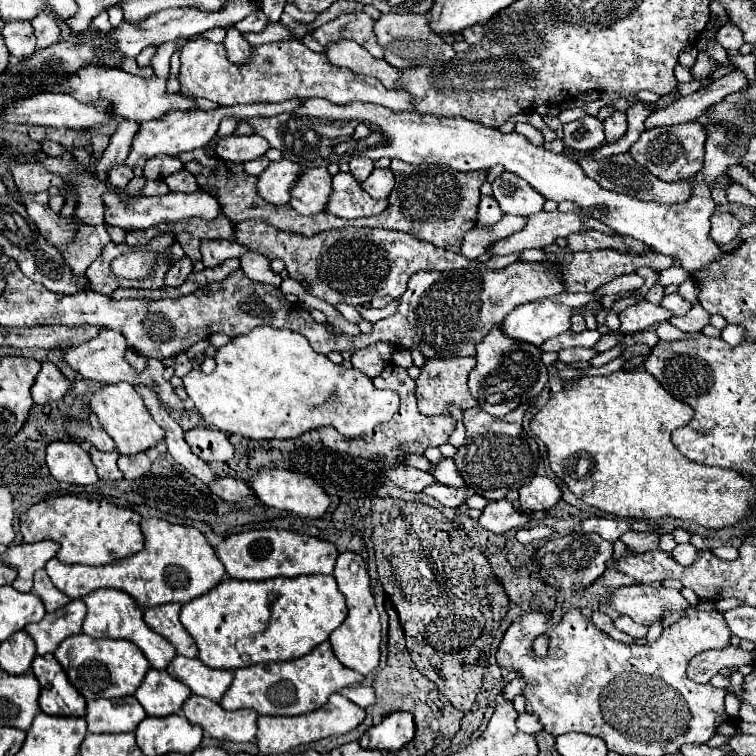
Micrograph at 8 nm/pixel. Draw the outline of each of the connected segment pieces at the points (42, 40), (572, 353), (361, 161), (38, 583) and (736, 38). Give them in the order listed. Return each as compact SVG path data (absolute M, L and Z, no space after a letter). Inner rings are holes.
M38 14L36 18L30 20L36 36L36 48L46 48L52 46L60 40L60 28L54 24L52 16L48 14Z
M566 348L562 352L558 352L558 358L566 364L572 364L572 362L580 362L580 360L590 360L598 354L598 350L594 348Z
M356 158L350 162L350 174L358 180L358 182L364 182L368 178L368 172L374 170L374 164L370 158Z
M38 570L38 572L34 574L34 588L32 588L32 592L44 602L46 612L54 612L54 610L58 610L58 608L62 608L62 606L66 606L66 604L70 602L70 598L68 598L66 594L62 594L62 592L50 582L46 570Z
M724 24L720 30L718 30L718 42L730 50L730 48L740 48L744 44L744 38L742 38L742 32L740 28L736 28L734 24Z

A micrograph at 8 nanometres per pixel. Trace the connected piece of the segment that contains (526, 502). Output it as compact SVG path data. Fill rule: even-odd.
M534 476L530 484L518 490L520 492L520 506L524 510L550 510L562 498L558 484L548 476Z

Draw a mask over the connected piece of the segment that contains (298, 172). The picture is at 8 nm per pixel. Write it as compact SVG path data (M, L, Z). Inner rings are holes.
M292 160L270 162L270 166L258 176L258 192L266 202L286 204L290 202L290 192L298 178L302 176L304 166Z

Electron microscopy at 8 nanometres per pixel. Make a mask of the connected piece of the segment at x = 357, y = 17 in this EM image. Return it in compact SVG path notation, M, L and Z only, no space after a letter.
M364 12L340 14L336 20L312 30L312 36L322 46L330 46L340 40L354 40L364 46L374 58L384 58L384 52L374 34L374 20Z

